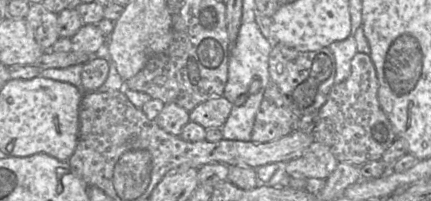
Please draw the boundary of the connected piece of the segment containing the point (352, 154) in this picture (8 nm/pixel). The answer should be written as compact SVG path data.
M357 52L351 61L351 74L343 82L334 84L326 103L320 108L314 139L325 144L338 162L362 166L381 160L383 153L397 139L397 135L378 100L379 82L370 55Z

